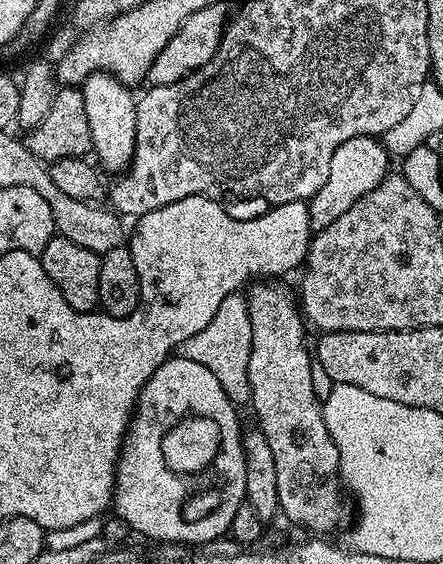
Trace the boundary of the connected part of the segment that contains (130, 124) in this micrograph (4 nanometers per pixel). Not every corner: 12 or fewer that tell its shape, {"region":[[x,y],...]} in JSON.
{"region":[[107,72],[83,81],[94,159],[131,163],[136,97]]}

